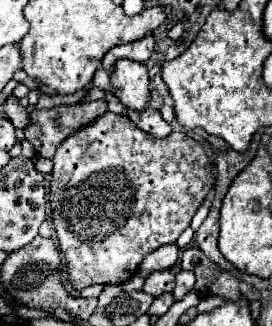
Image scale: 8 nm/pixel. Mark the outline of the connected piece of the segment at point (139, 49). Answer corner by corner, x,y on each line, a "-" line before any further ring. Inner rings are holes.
144,36
132,44
120,44
116,48
112,48
110,52
106,52
104,60
102,60
102,68
112,74
116,60
120,58
130,58
130,60
138,60
138,62
146,62
150,58
150,54
154,52
154,42
152,36

